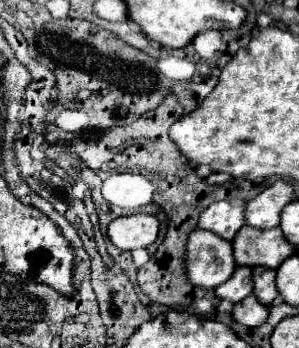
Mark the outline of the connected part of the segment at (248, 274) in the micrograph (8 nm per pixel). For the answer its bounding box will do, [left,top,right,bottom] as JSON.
[215,266,253,304]

